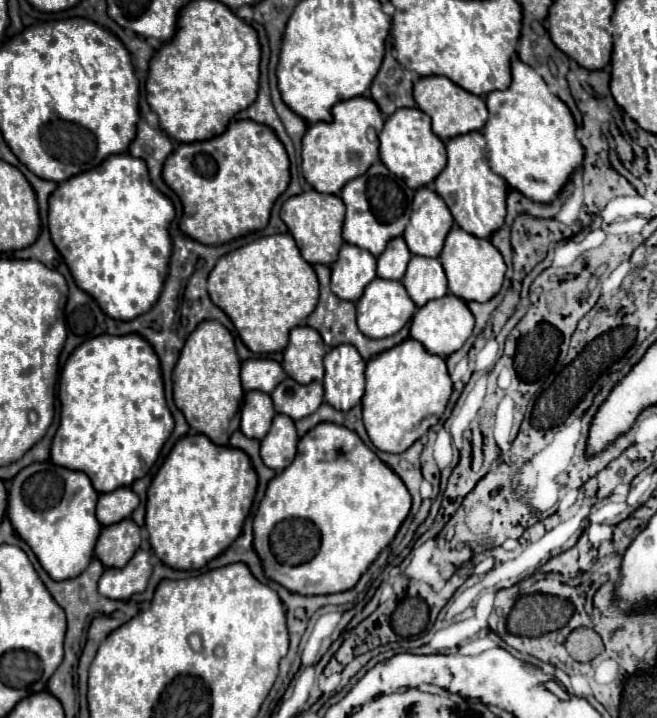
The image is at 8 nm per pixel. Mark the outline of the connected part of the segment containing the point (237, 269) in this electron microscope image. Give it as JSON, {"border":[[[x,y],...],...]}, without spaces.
{"border":[[[289,233],[269,235],[221,257],[209,275],[209,295],[229,315],[241,341],[253,353],[273,353],[285,349],[289,331],[303,325],[315,309],[319,281]]]}

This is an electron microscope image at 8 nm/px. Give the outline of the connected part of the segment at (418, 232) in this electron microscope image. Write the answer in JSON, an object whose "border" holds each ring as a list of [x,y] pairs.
{"border":[[[421,187],[413,197],[411,219],[403,233],[409,251],[413,255],[439,257],[451,227],[453,217],[445,201],[431,187]]]}

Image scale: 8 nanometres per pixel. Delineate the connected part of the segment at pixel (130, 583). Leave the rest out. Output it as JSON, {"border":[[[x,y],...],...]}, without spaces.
{"border":[[[137,551],[135,557],[121,569],[105,569],[99,579],[99,593],[109,599],[127,601],[135,593],[143,593],[149,581],[151,553]]]}

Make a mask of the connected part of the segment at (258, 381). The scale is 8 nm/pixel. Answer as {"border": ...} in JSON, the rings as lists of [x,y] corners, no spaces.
{"border":[[[247,359],[241,365],[241,383],[245,391],[263,391],[271,393],[279,381],[283,381],[287,375],[283,367],[273,359]]]}

